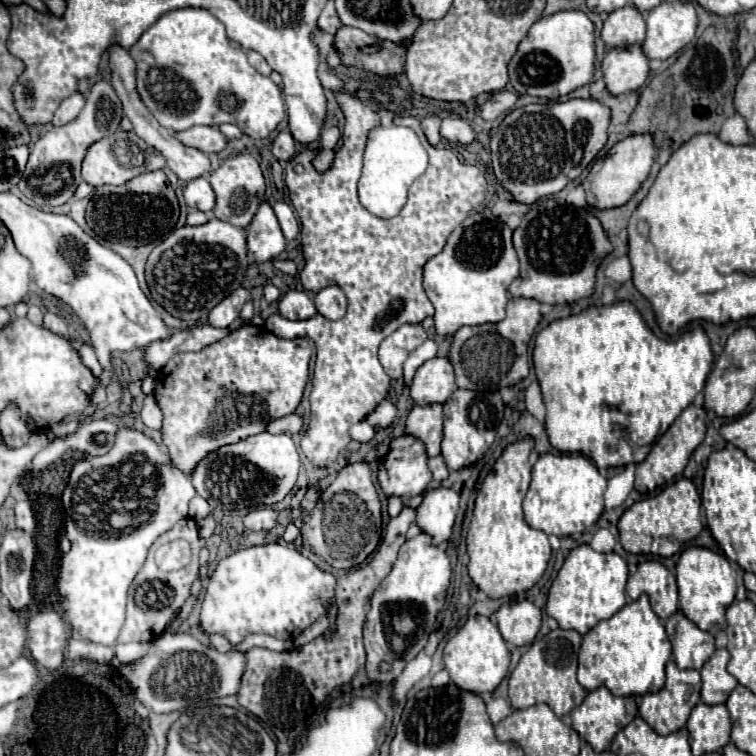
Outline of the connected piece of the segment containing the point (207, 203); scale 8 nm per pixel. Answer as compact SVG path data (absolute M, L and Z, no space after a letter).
M205 176L191 180L185 186L183 196L185 196L187 206L191 206L191 208L197 208L203 212L211 212L215 208L215 192Z

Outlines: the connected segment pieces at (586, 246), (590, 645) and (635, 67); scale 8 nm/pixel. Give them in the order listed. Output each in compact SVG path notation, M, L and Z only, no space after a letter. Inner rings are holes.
M539 200L513 232L513 246L521 262L519 278L509 286L511 296L533 298L543 304L573 304L595 290L597 268L613 252L601 222L589 208L575 208L563 200Z
M641 594L639 600L625 604L613 618L599 622L583 636L577 680L587 692L605 686L615 696L645 696L663 688L665 664L669 658L671 642L667 632L657 614L651 610L649 596Z
M641 44L629 48L611 48L601 64L607 90L615 96L639 90L649 78L649 58Z

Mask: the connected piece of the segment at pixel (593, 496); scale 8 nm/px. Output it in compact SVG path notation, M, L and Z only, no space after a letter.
M541 454L537 464L533 466L533 480L529 492L523 500L525 522L531 528L543 530L545 534L555 534L559 538L571 534L583 534L587 528L595 526L603 512L603 492L607 488L607 480L597 472L595 464L591 464L583 456L567 456L567 454Z

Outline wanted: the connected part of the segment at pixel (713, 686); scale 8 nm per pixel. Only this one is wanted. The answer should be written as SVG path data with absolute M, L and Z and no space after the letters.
M715 650L715 654L705 662L705 666L701 668L701 678L703 678L703 686L701 686L701 700L705 704L723 704L729 694L735 690L737 680L727 672L727 662L729 662L729 652L723 650Z

